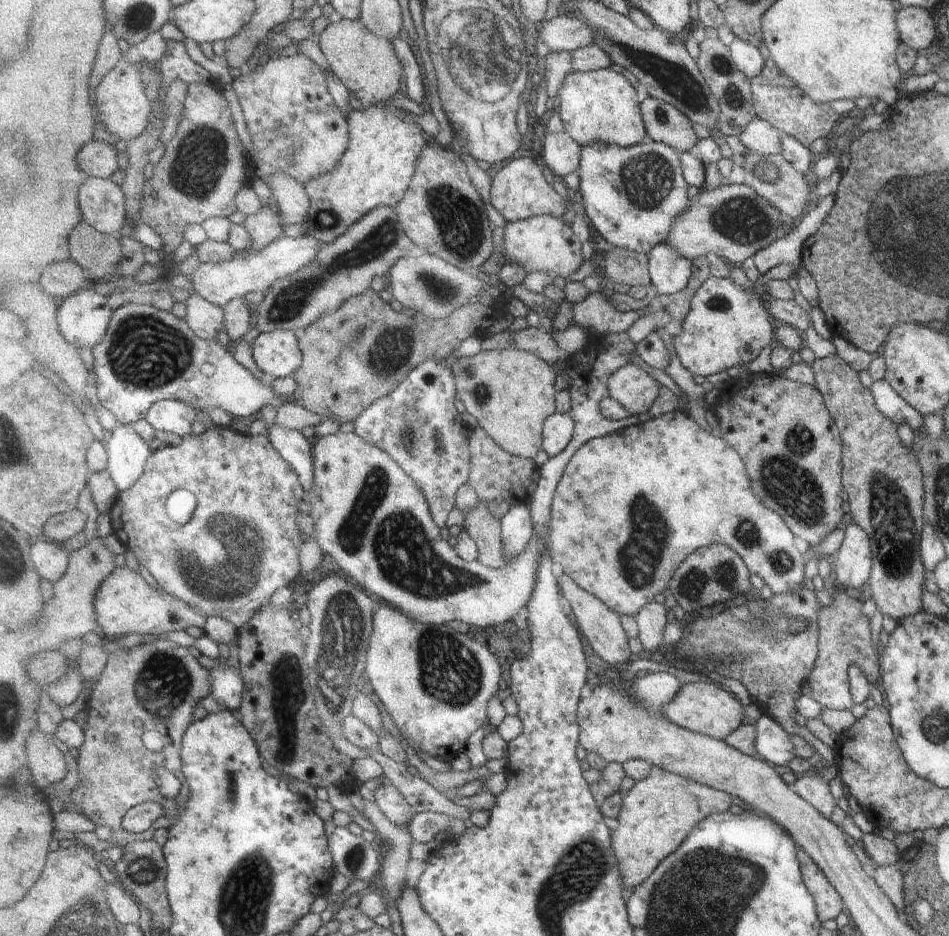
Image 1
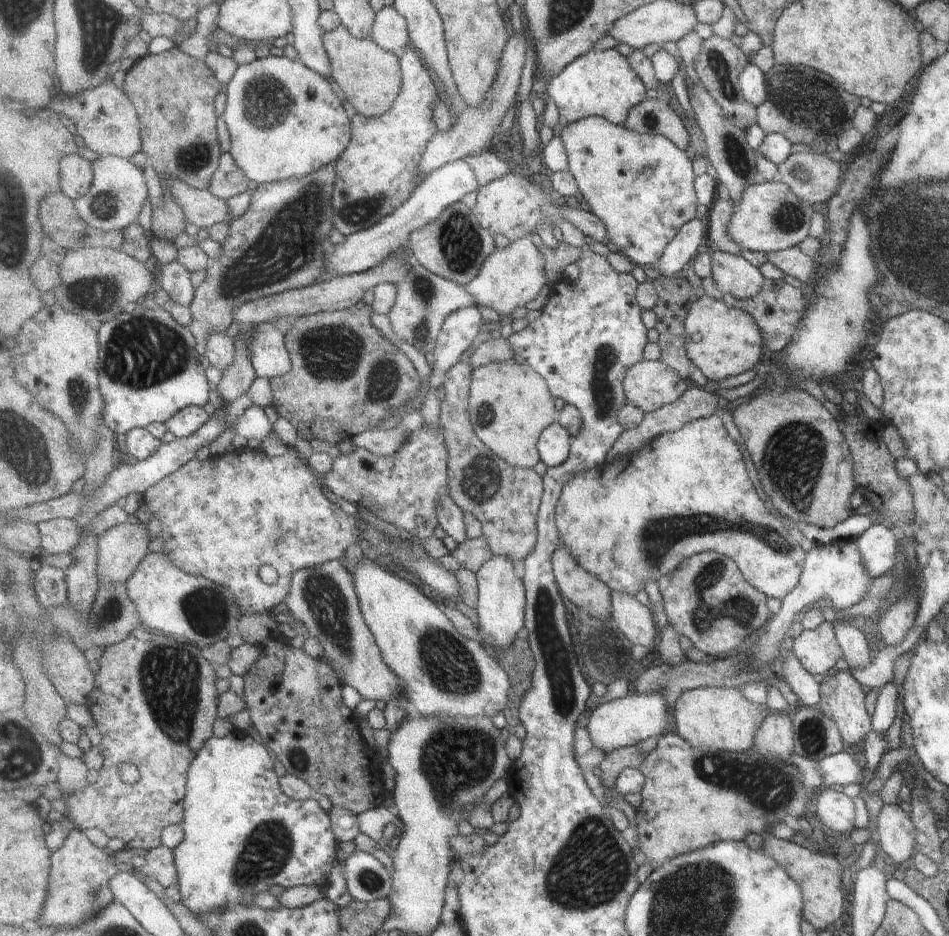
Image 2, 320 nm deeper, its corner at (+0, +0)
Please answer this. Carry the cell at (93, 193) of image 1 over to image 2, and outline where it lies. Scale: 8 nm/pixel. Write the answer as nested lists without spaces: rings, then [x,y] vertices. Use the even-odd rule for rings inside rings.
[[[103,156],[93,162],[93,172],[95,172],[95,178],[91,192],[74,201],[83,221],[90,228],[97,228],[104,232],[125,231],[131,224],[138,222],[143,204],[149,201],[149,190],[147,190],[143,168],[135,166],[131,159]]]

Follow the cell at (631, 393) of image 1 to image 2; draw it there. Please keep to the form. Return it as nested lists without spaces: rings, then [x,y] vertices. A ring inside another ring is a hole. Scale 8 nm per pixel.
[[[646,359],[627,370],[623,384],[628,401],[646,414],[679,401],[691,386],[689,381],[679,378],[667,362]]]

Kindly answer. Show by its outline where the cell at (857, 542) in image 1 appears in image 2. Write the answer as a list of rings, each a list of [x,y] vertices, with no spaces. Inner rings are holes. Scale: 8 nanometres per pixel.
[[[885,523],[871,524],[854,539],[857,552],[871,578],[878,578],[900,564],[898,541]]]

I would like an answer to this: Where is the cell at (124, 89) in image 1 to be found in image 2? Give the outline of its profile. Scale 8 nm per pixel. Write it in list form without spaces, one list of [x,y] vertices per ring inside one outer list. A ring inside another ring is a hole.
[[[110,79],[93,90],[85,90],[75,96],[60,93],[57,96],[57,102],[53,100],[49,108],[55,108],[59,114],[67,114],[75,122],[79,136],[83,136],[87,146],[97,154],[131,159],[143,150],[141,148],[142,126],[134,103],[124,88],[117,88]]]

